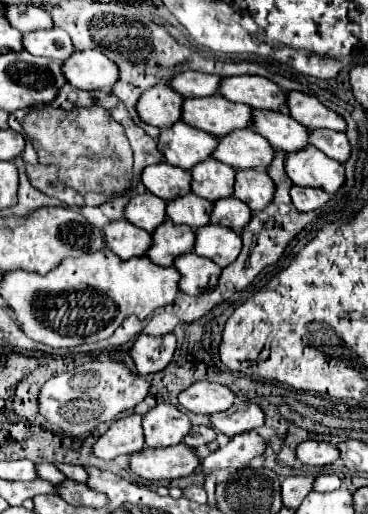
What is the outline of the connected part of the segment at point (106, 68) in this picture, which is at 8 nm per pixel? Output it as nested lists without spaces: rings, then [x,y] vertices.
[[[99,50],[73,52],[63,62],[61,72],[79,90],[109,90],[117,82],[117,66]]]

